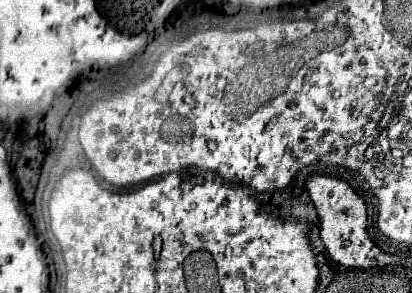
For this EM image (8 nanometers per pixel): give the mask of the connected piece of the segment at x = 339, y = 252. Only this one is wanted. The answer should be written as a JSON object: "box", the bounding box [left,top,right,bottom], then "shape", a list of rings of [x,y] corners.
{"box":[305,175,391,269],"shape":[[[309,175],[305,181],[305,187],[319,213],[321,241],[325,243],[325,249],[333,261],[345,267],[355,267],[355,269],[385,267],[391,263],[391,255],[381,251],[369,239],[365,201],[355,193],[355,189],[347,181],[337,177],[327,177],[327,175]]]}

